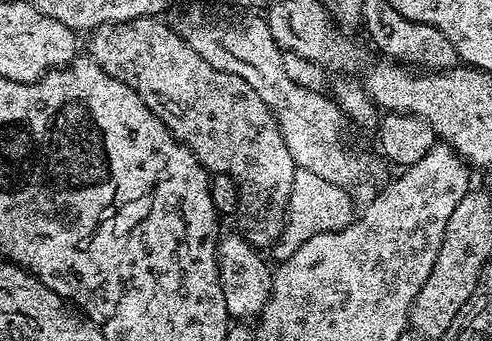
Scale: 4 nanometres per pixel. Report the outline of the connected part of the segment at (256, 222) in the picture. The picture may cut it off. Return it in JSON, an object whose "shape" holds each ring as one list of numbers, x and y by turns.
{"shape":[[157,17,132,19,122,23,104,23,96,27,88,36,88,58,94,59,99,67,111,77,123,81,131,89,139,93,139,97,167,125,169,132,187,149,195,153,195,157,205,170,213,175,229,175,237,182,236,218,241,218,240,230,246,239,258,249,265,249,281,236,281,228,285,225,285,210,289,207,291,189,298,171,291,153,287,150,287,141,283,141,283,133,267,105,243,77,235,77,235,73,227,73,207,65,195,49,185,39,180,30,172,31]]}

